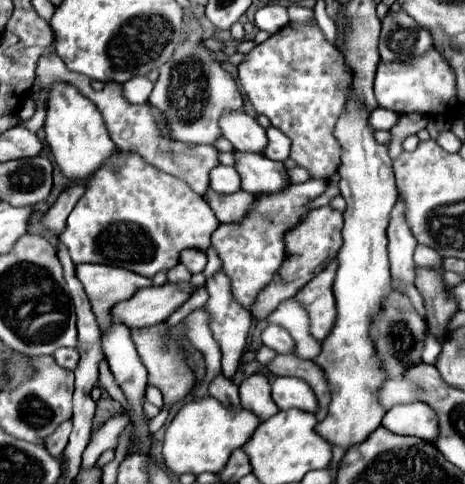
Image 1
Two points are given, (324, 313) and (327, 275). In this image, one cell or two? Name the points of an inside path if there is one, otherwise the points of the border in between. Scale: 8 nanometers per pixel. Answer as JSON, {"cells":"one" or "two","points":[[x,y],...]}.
{"cells":"one","points":[[324,294]]}

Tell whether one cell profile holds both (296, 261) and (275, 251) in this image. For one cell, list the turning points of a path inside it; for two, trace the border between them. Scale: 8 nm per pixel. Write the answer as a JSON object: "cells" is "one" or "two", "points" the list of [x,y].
{"cells":"two","points":[[250,313],[252,307],[255,306],[260,291],[263,291],[272,282],[275,274],[286,260],[286,233],[298,226],[308,216],[309,211]]}

